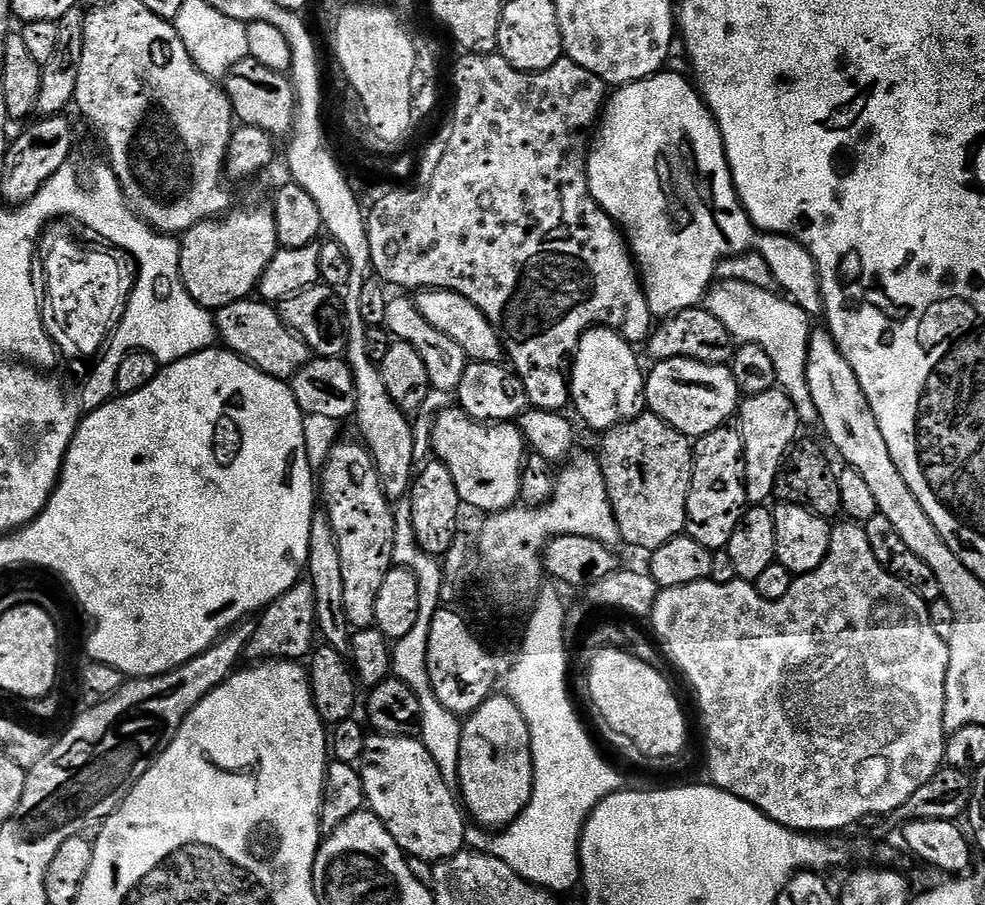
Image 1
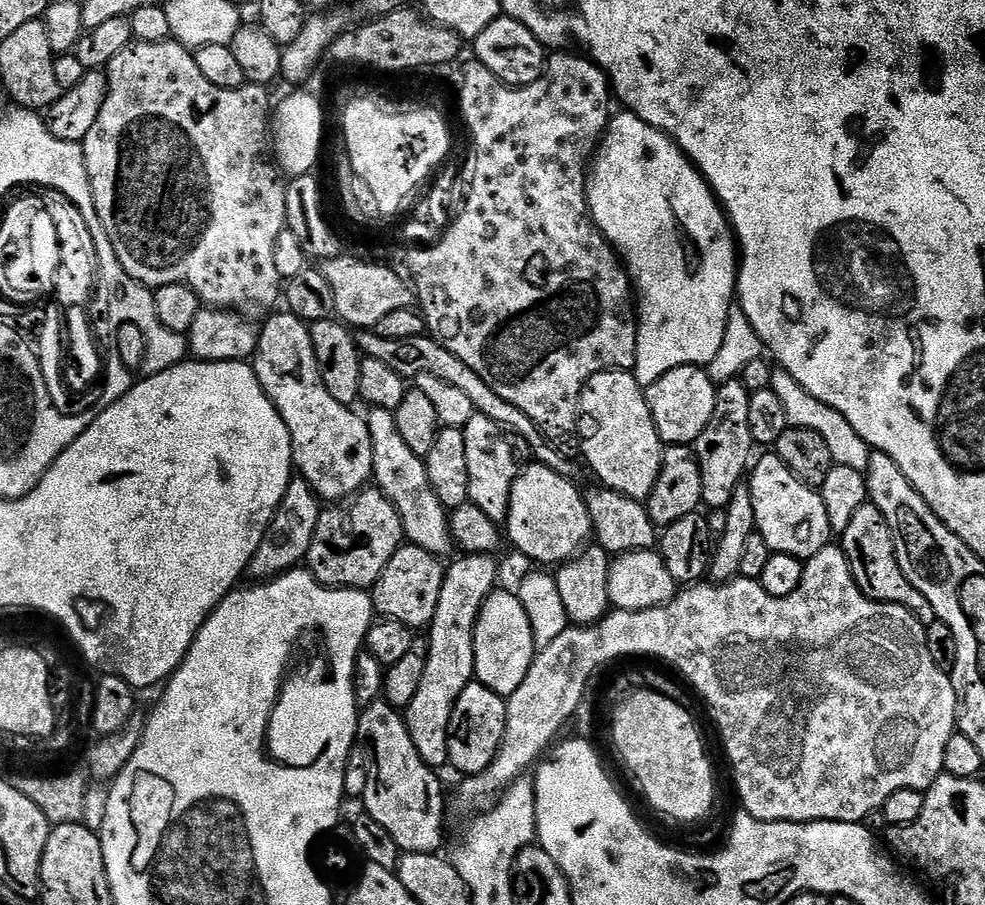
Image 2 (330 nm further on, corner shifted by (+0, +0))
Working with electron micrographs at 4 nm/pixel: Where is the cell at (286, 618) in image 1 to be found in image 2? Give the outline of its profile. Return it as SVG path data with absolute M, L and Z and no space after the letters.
M375 486L365 487L347 502L323 509L318 518L318 530L314 530L314 542L310 542L307 571L327 588L358 588L370 590L382 578L386 562L394 558L406 537L398 510Z

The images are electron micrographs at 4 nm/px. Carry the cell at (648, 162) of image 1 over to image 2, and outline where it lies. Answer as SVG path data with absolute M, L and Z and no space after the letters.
M620 110L620 113L609 119L604 135L600 137L600 143L594 153L594 159L590 164L590 171L586 176L588 190L588 210L592 213L592 221L596 223L605 240L612 245L612 251L622 261L629 281L638 297L638 323L636 326L636 366L634 375L641 386L647 386L658 382L662 374L674 370L678 366L708 365L722 350L722 338L726 334L726 318L734 307L734 297L737 295L736 277L738 275L738 245L736 233L732 225L728 223L728 215L724 207L716 199L712 188L708 185L704 175L696 169L695 164L688 159L688 155L678 147L674 141L664 132L659 132L654 126L642 122L634 113Z

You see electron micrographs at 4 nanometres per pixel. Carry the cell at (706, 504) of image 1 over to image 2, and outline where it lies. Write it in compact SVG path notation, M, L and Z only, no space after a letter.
M740 378L717 387L714 414L694 445L702 474L702 504L705 509L727 509L736 491L745 483L746 473L754 460L754 441L750 434L751 397L752 393Z

